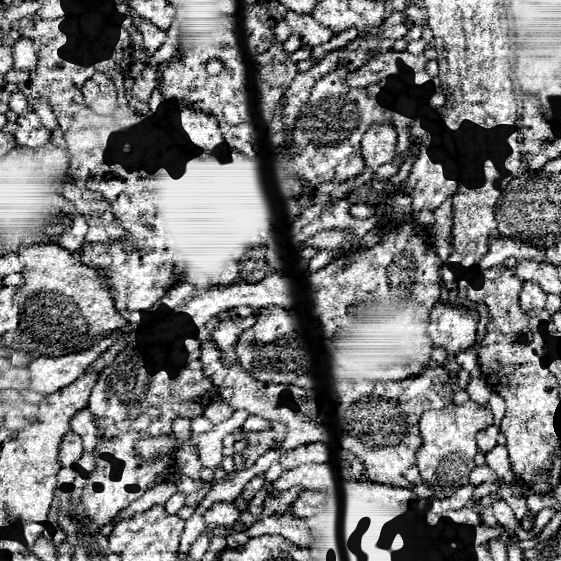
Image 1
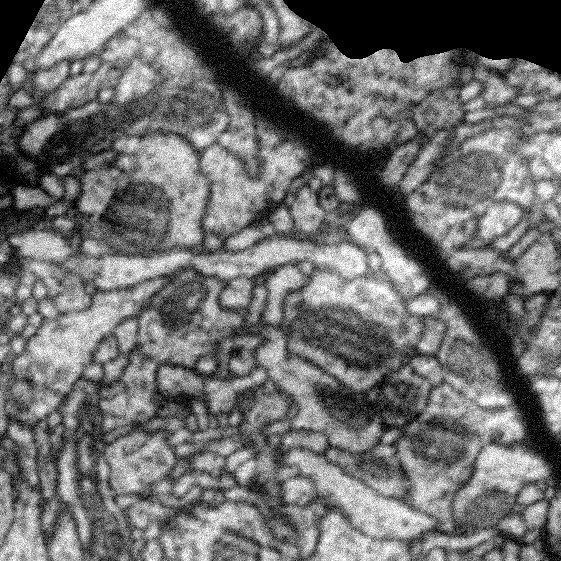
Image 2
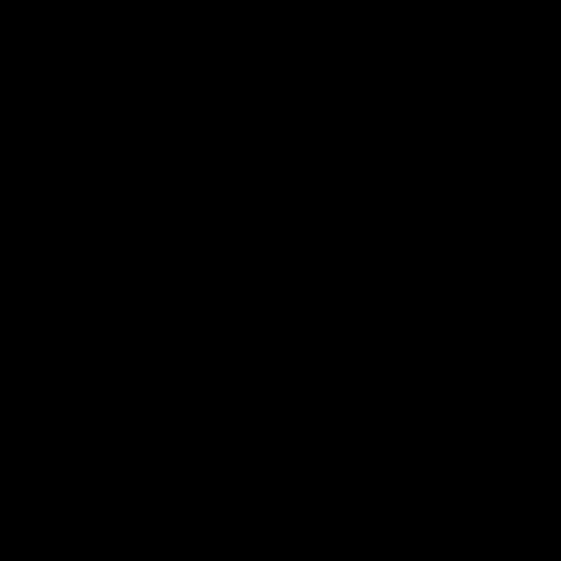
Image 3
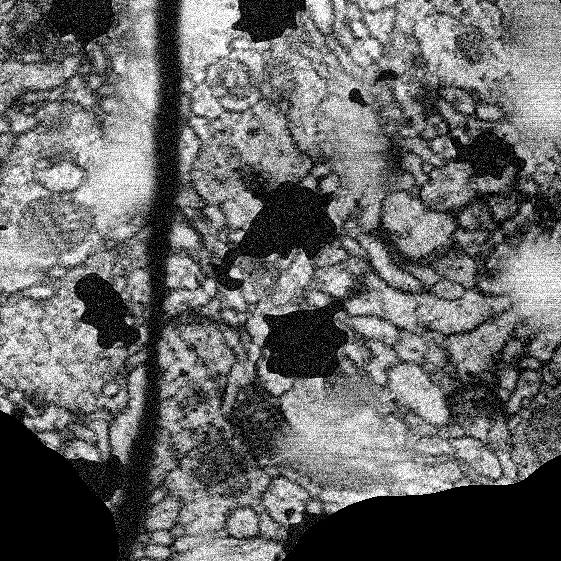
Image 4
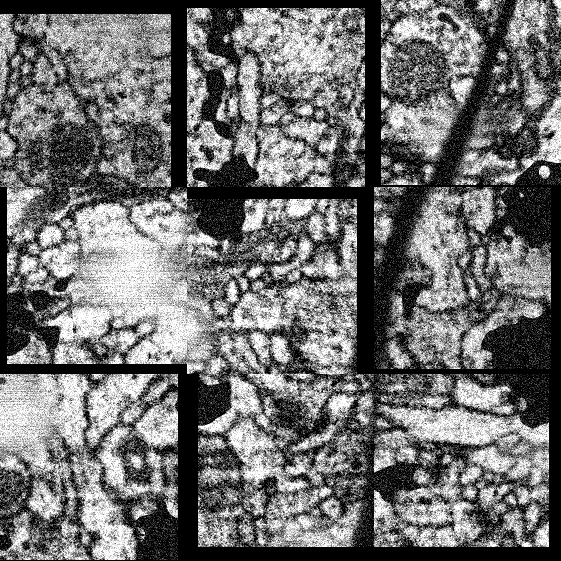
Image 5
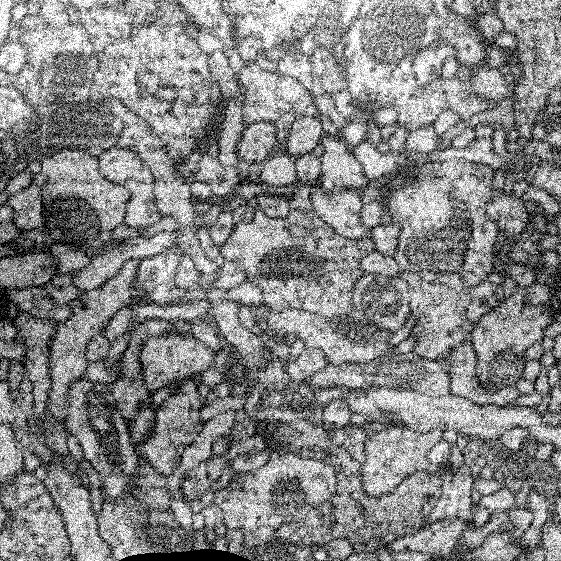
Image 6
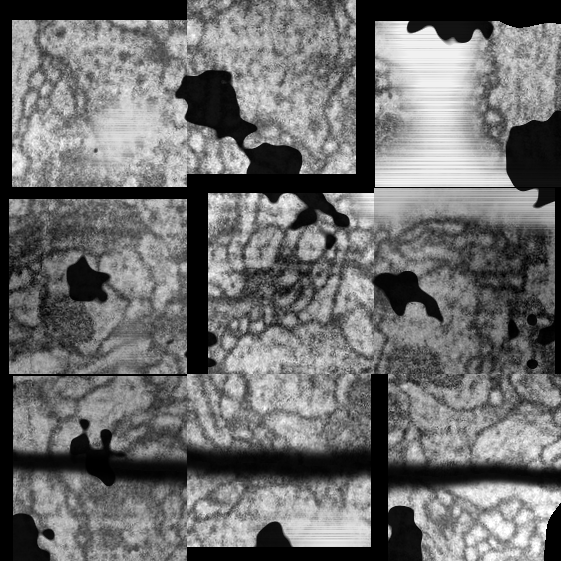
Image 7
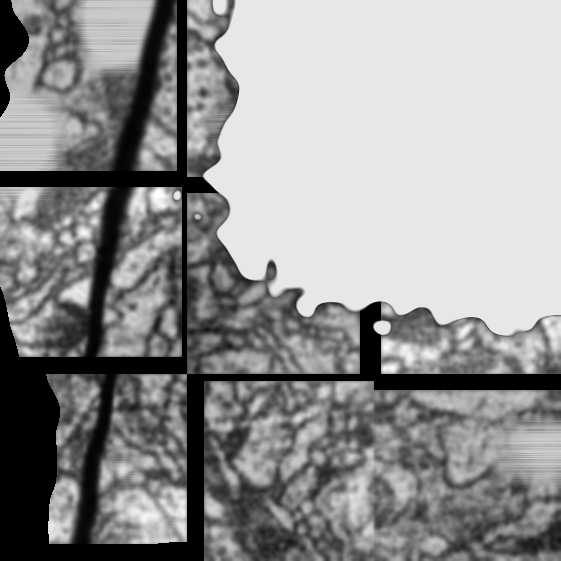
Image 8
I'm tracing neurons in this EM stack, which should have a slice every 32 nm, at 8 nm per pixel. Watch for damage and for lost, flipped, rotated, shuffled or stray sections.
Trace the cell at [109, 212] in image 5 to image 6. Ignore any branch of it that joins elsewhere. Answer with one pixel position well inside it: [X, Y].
[80, 207]

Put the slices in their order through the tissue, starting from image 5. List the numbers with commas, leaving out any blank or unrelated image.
5, 7, 4, 6, 8, 2, 1

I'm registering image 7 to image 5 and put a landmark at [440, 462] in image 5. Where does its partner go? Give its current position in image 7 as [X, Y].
[448, 516]

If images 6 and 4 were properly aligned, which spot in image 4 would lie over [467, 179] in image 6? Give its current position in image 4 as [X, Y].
[149, 83]

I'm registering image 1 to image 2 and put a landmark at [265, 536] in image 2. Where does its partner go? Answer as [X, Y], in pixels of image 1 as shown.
[301, 556]

